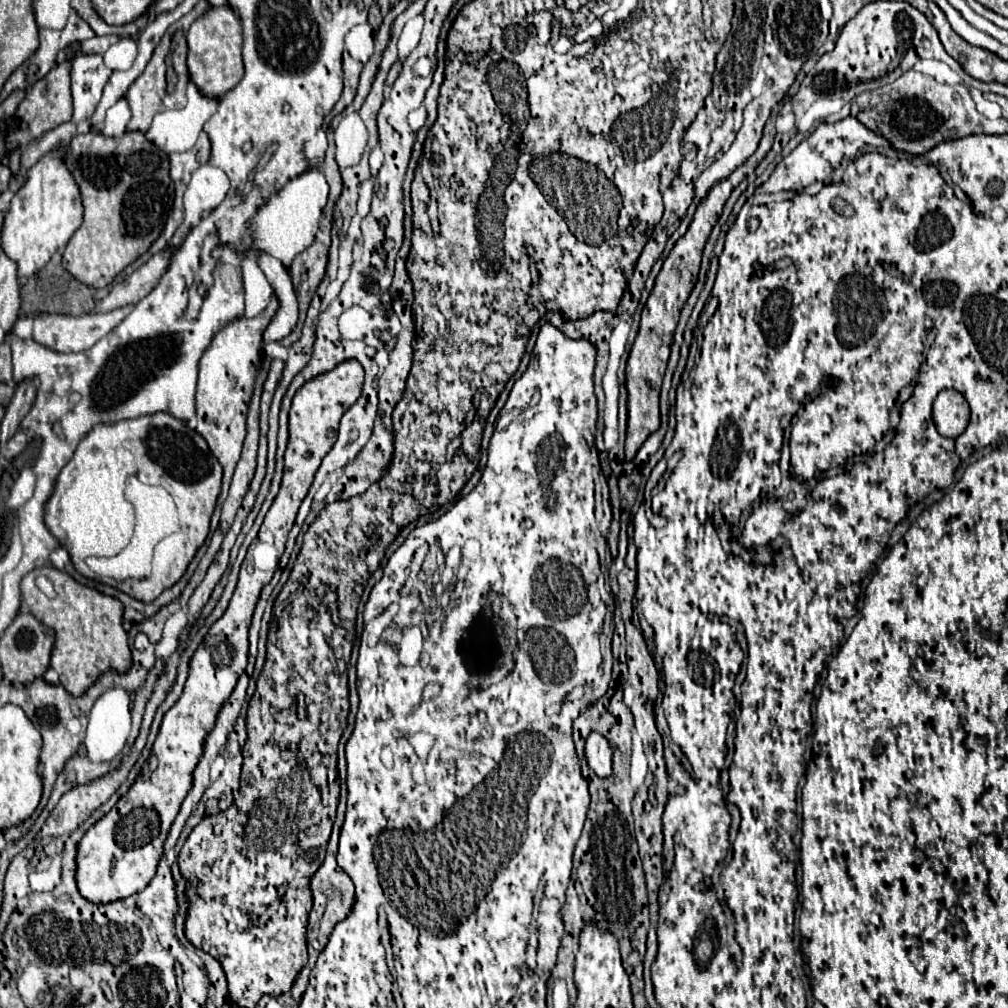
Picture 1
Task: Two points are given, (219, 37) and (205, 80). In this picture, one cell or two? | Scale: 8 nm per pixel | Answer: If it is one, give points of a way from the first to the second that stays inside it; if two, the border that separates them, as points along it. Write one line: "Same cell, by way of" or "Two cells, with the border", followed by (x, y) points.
Same cell, by way of (216, 59)

